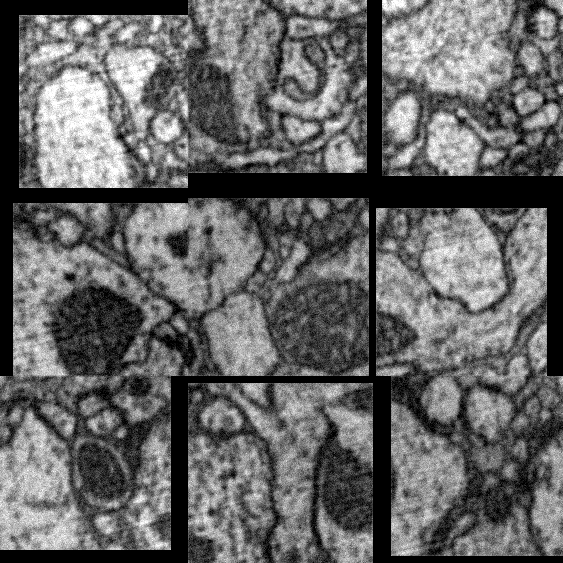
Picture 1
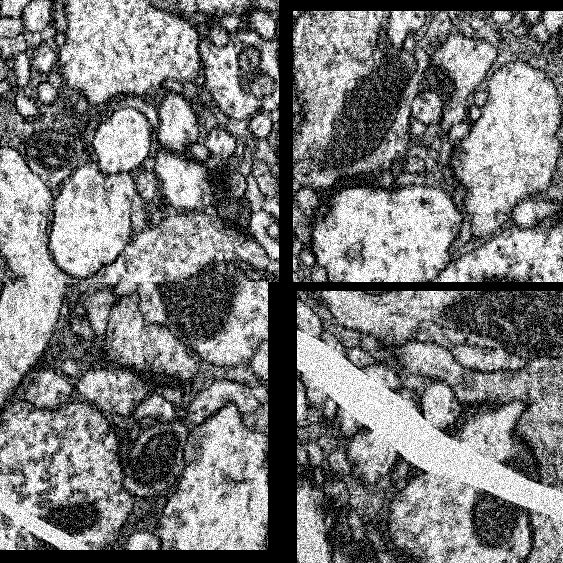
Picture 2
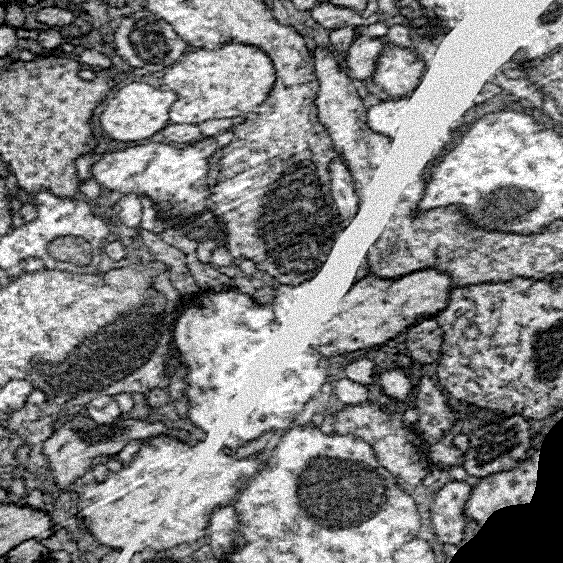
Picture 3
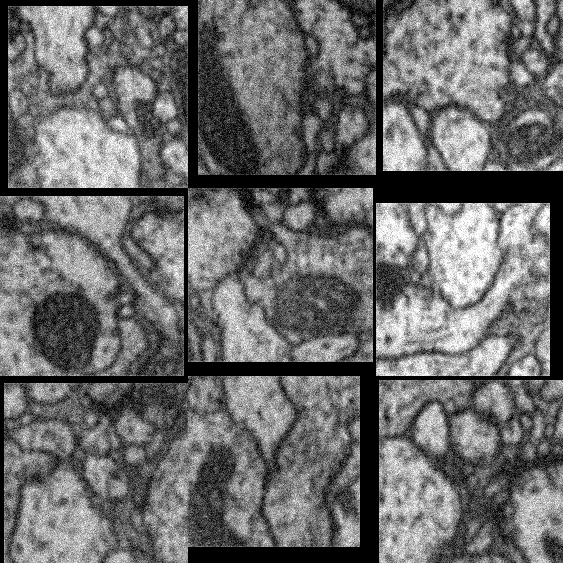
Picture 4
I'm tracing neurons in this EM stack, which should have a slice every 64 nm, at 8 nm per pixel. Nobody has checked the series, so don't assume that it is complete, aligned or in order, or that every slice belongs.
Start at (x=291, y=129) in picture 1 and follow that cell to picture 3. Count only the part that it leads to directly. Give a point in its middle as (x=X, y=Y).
(x=117, y=250)

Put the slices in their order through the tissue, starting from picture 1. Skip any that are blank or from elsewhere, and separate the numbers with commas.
1, 2, 3, 4

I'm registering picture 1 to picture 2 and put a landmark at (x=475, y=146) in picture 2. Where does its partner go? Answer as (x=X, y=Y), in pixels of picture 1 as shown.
(x=121, y=160)

